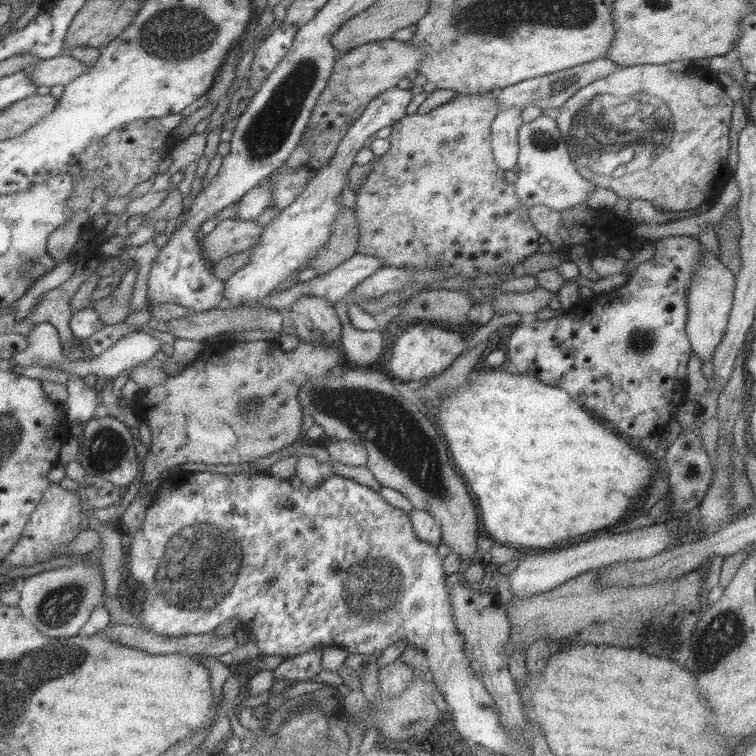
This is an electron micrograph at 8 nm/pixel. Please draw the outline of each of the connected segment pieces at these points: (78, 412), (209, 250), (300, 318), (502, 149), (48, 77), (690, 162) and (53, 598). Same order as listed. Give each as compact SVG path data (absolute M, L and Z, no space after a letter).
M70 374L66 382L68 398L60 404L67 421L85 423L101 414L101 405L96 388L85 388L82 378Z
M241 218L218 220L215 228L200 238L202 252L210 263L247 251L259 242L263 225Z
M313 295L297 299L287 313L300 340L321 344L339 344L342 326L332 303Z
M521 109L498 112L490 124L491 150L496 166L503 172L515 167L518 158L517 130L523 124Z
M72 55L40 59L25 69L35 85L48 87L56 84L65 87L73 78L77 78L87 70L87 65L79 62Z
M675 60L664 65L642 64L633 66L621 66L617 71L607 74L605 78L599 78L577 90L569 97L563 106L557 109L556 122L560 135L563 138L568 153L577 170L577 173L589 181L591 185L611 189L618 197L628 201L643 199L649 201L656 208L663 208L666 211L691 212L699 204L720 194L721 189L732 176L733 170L727 165L727 152L729 152L729 121L733 101L725 93L724 85L717 82L717 78L709 78L709 74L689 74L686 69L689 63Z
M101 544L82 554L83 562L79 560L66 568L44 570L24 578L17 606L37 631L49 638L69 638L78 634L93 608L102 603L104 582L99 554Z

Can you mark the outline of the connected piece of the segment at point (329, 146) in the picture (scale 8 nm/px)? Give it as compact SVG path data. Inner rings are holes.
M393 39L357 46L342 53L335 60L333 70L327 78L327 84L317 96L315 106L301 134L301 145L309 147L307 167L311 170L324 168L331 160L331 156L335 154L339 140L345 136L349 126L359 118L367 103L381 92L395 87L395 84L404 78L407 72L417 70L417 64L421 62L421 58L423 53L419 47Z

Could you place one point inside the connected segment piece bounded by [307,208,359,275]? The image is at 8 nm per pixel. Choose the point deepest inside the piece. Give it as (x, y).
(342, 243)

